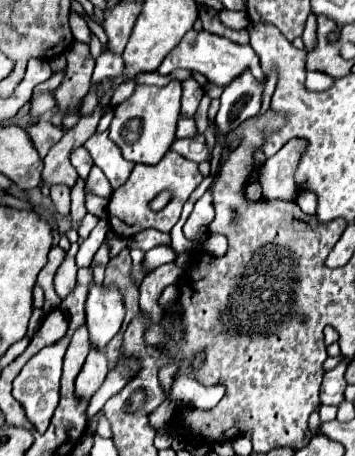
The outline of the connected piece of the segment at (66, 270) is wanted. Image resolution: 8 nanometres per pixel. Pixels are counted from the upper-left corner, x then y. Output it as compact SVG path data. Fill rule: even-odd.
M73 243L70 249L67 251L65 260L61 264L61 268L57 270L55 274L55 292L57 296L63 300L67 298L69 290L73 290L73 282L75 282L75 276L73 276L73 258L75 258L76 253L78 252L79 244Z

